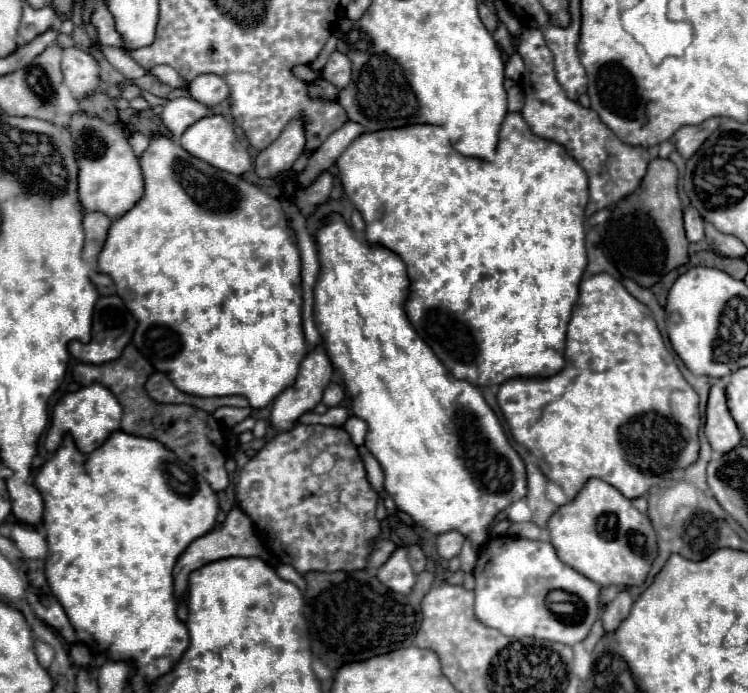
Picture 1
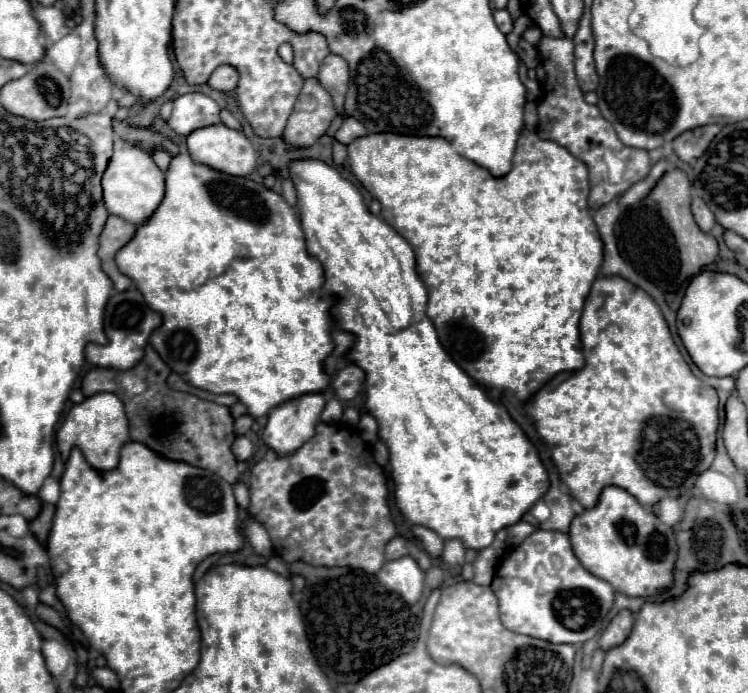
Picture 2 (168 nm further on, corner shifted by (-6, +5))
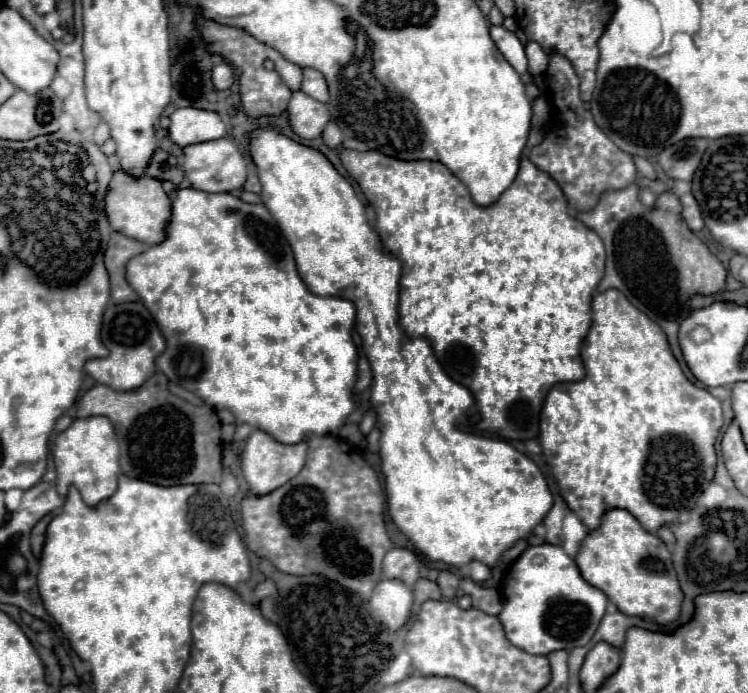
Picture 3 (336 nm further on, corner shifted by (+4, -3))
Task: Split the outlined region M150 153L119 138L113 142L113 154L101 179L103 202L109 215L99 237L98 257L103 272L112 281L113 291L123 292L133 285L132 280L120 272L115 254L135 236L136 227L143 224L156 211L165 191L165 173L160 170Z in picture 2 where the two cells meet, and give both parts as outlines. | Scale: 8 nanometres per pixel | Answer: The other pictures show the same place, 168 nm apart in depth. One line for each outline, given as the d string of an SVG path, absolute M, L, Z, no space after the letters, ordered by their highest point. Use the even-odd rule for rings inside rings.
M115 139L115 142L113 142L113 154L111 159L108 160L103 179L101 179L103 202L109 215L120 216L120 218L124 218L130 224L138 227L139 224L143 224L156 211L156 208L162 202L162 198L164 198L165 173L156 166L152 159L150 153L142 150L142 148L125 140Z
M108 215L99 237L98 257L103 272L112 281L113 291L123 292L133 285L132 280L120 272L115 262L115 254L135 236L136 227L120 216Z

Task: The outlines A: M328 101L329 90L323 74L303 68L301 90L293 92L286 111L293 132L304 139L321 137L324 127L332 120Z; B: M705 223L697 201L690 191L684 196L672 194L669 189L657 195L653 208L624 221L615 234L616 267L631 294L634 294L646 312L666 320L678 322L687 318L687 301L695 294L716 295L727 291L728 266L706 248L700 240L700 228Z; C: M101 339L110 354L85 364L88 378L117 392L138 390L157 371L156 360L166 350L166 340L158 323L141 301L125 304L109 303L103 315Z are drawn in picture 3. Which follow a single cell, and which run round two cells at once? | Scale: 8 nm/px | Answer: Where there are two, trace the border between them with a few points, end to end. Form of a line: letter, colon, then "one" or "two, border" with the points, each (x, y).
A: two, border (300, 90), (313, 97), (326, 103)
B: two, border (679, 196), (682, 218), (689, 228), (697, 234)
C: one

